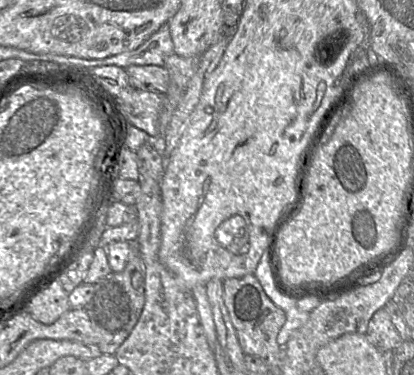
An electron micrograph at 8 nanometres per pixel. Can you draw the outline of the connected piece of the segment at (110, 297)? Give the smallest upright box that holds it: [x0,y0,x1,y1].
[85,244,145,355]

